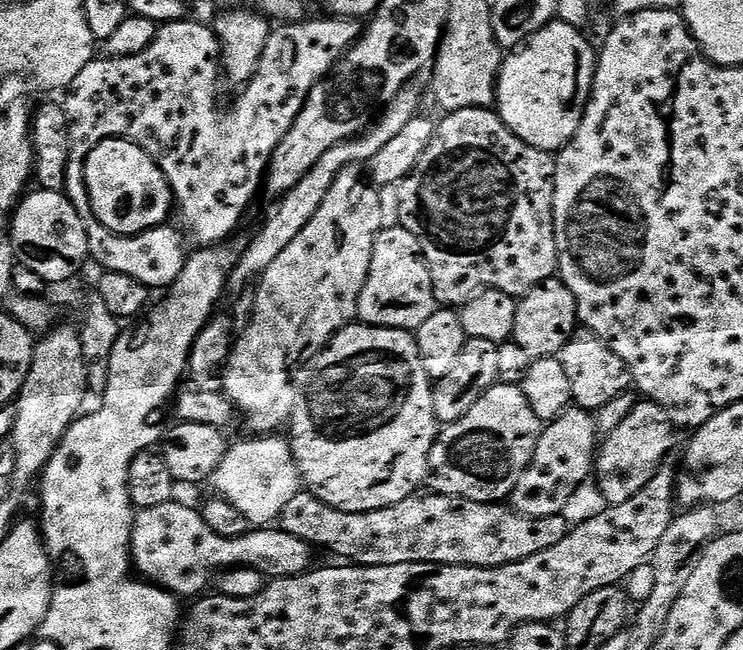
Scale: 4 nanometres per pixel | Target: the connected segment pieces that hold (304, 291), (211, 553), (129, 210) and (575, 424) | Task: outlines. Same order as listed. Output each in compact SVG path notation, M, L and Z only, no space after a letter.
M359 164L346 166L330 194L326 194L318 214L306 222L306 230L270 262L270 266L255 285L257 301L253 317L246 330L235 337L228 363L222 369L222 391L231 398L237 409L248 419L256 434L272 434L289 423L298 403L298 388L292 381L292 371L307 360L315 361L320 352L332 341L332 337L357 319L356 307L362 294L362 286L370 270L370 258L376 235L382 228L382 203L379 191L370 183L365 169Z
M176 498L170 502L162 502L162 506L139 509L132 521L132 563L135 571L143 579L166 589L177 598L185 598L184 596L196 598L207 593L208 579L230 568L253 568L272 578L300 576L313 567L312 555L314 555L312 545L302 538L294 538L294 534L280 531L276 526L260 526L255 530L243 532L240 536L214 534L214 530L206 526L203 511L196 509L195 512L190 505L179 504L179 499Z
M133 140L98 142L84 163L84 181L96 221L111 232L159 228L169 223L171 212L173 215L174 197L166 174L162 174L158 162Z
M569 407L568 411L556 420L544 424L544 432L538 438L534 458L522 478L518 478L518 486L514 486L512 491L511 507L534 518L561 515L565 511L564 507L571 502L572 495L587 480L589 483L594 472L597 451L595 415L582 408Z

